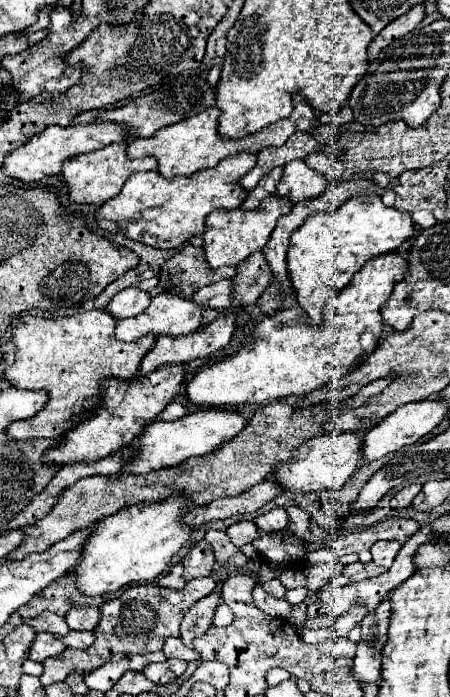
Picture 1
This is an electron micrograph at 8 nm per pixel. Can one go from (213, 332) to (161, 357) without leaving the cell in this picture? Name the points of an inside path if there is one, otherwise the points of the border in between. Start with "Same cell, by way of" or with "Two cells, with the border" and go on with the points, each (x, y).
Same cell, by way of (191, 353)

